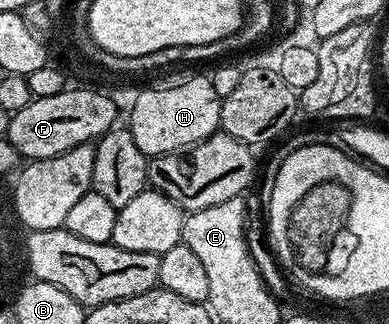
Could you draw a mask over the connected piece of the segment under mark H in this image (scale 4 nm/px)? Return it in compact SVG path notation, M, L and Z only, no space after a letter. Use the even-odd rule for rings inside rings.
M194 75L175 87L159 91L142 91L134 99L128 126L136 145L148 157L185 152L219 130L222 100L213 82L202 75Z

